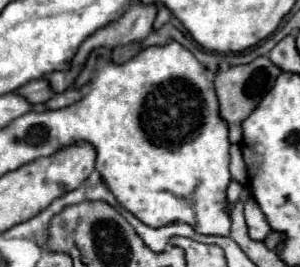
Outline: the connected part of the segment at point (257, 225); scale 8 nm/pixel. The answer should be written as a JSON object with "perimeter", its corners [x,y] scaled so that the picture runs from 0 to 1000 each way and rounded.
{"perimeter":[[[830,738],[830,753],[817,760],[817,828],[823,828],[830,888],[843,903],[877,903],[903,865],[883,828],[883,805],[870,798],[870,783],[857,783],[857,760],[843,753],[843,738]]]}

